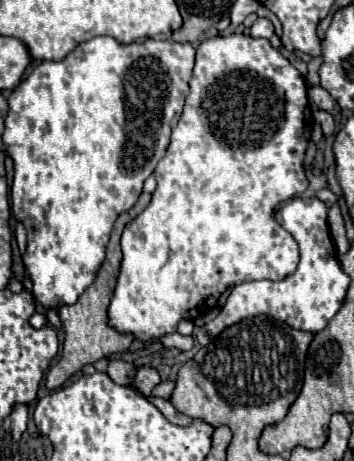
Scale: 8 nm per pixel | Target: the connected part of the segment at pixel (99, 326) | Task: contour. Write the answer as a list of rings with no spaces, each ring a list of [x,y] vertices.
[[[141,195],[139,203],[129,209],[127,213],[119,215],[119,219],[115,221],[115,227],[113,227],[113,233],[111,233],[111,241],[107,245],[107,259],[105,263],[101,265],[99,273],[97,273],[97,279],[93,281],[93,285],[87,289],[87,293],[83,293],[83,297],[79,297],[79,301],[75,305],[61,305],[59,307],[59,317],[63,321],[63,329],[65,329],[65,341],[63,341],[63,353],[61,353],[61,359],[49,369],[47,373],[47,387],[49,389],[57,389],[61,387],[71,375],[75,375],[83,365],[87,363],[95,363],[103,357],[109,357],[113,353],[121,353],[121,351],[127,351],[131,341],[133,341],[133,335],[131,333],[119,333],[117,329],[113,329],[109,325],[109,319],[107,319],[107,307],[109,307],[109,301],[113,297],[113,289],[117,285],[117,275],[119,275],[119,265],[121,265],[121,247],[119,247],[119,239],[121,239],[121,233],[125,229],[125,225],[137,217],[149,203],[149,195]]]

